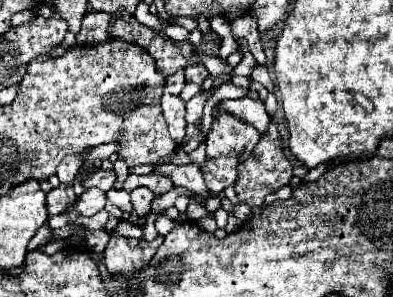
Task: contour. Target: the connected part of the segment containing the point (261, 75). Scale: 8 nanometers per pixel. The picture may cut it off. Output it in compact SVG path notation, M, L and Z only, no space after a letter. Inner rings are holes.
M255 65L253 67L253 71L251 71L251 79L253 81L259 81L259 83L263 83L269 91L275 91L275 85L273 85L273 81L271 81L271 77L269 77L269 71L267 71L267 67L265 65Z

